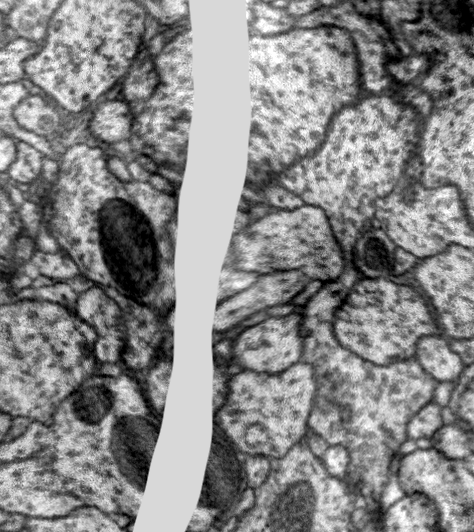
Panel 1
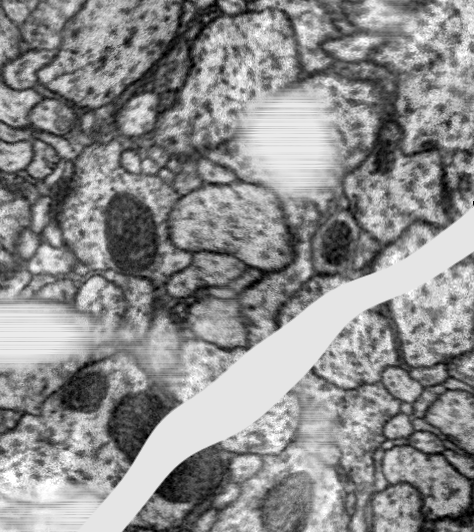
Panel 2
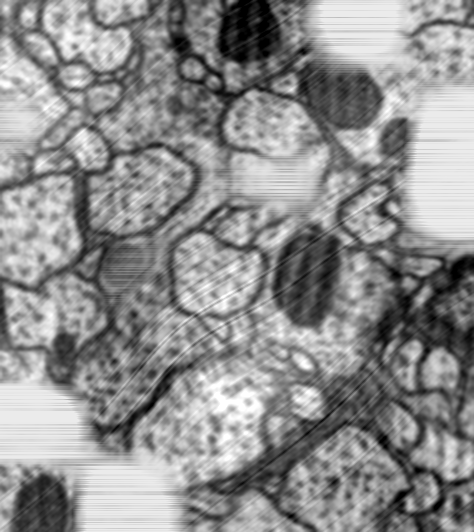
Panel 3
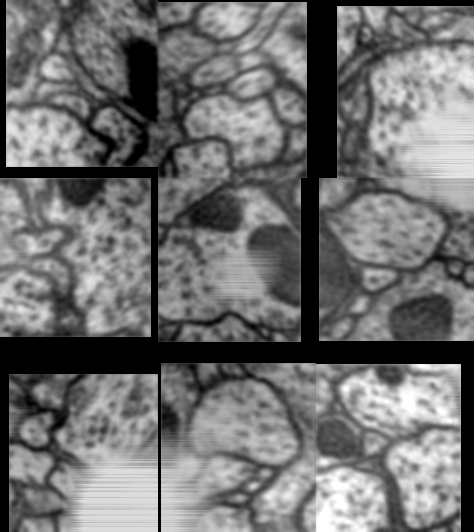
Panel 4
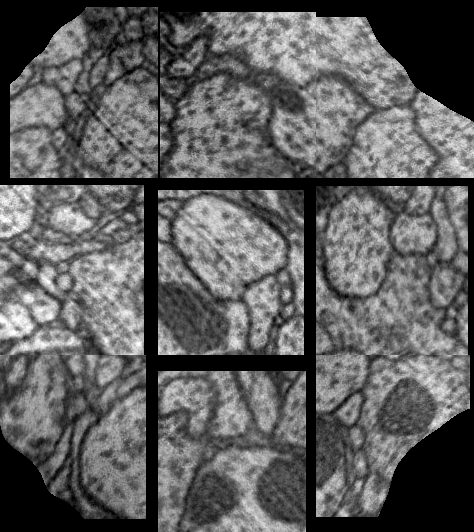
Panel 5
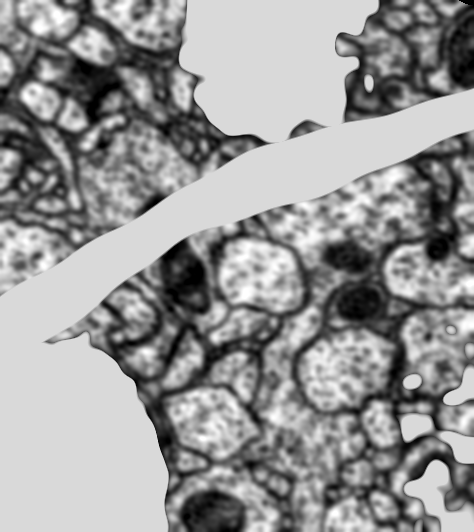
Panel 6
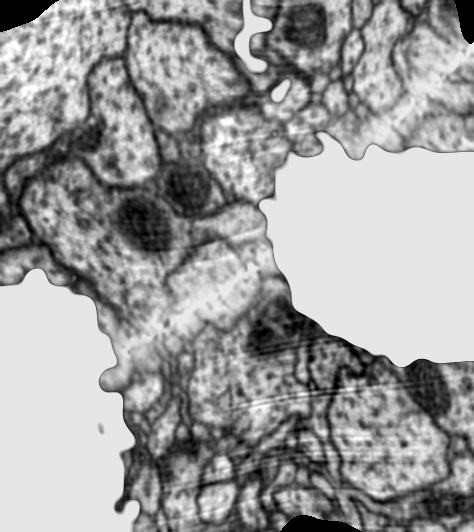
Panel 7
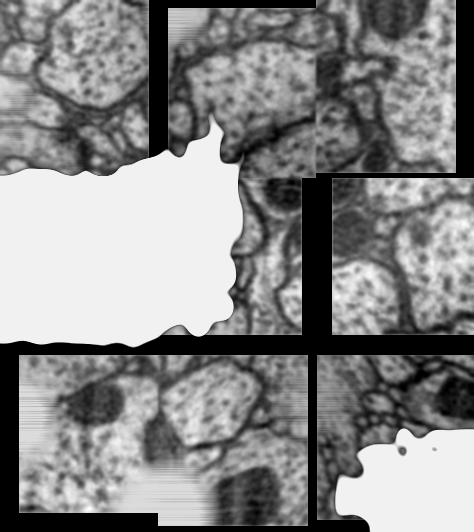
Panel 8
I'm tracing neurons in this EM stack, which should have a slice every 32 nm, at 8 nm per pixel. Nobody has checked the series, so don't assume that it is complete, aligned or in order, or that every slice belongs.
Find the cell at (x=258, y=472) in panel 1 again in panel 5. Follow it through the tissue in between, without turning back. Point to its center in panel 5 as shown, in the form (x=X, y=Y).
(x=348, y=411)

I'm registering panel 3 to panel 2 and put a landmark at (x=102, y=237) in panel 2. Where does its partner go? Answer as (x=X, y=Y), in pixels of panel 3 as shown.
(x=344, y=280)

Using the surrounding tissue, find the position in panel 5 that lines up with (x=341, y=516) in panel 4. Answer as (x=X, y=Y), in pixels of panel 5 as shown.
(x=363, y=247)

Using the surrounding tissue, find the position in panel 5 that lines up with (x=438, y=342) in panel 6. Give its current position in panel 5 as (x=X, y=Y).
(x=382, y=161)

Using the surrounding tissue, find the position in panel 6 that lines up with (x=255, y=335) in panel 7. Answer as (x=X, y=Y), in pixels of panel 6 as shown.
(x=191, y=267)

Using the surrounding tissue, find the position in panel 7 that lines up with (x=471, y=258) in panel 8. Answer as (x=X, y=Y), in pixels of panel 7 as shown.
(x=159, y=39)

